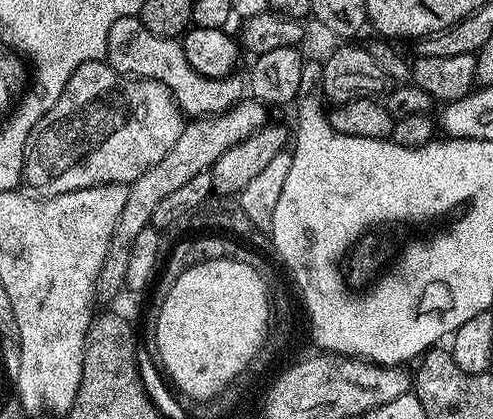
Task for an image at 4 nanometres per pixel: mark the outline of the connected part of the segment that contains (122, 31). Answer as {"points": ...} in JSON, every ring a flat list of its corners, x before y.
{"points":[[138,17,122,18,109,28,107,37,107,65,119,74,126,74,133,78,148,78,154,82,165,84,171,90,180,109,189,116,206,116,219,114,228,110,245,94,245,82,239,76,229,78,210,78,201,76,185,60,182,41,165,36,157,36,145,28,145,24]]}

